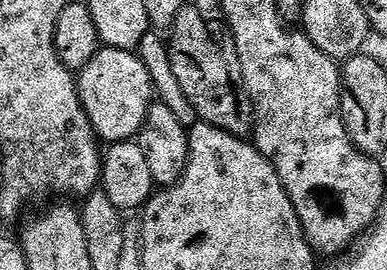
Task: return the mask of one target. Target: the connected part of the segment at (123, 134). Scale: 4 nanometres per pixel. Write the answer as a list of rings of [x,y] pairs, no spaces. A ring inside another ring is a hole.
[[[102,46],[96,57],[79,73],[77,92],[83,109],[102,144],[124,143],[140,136],[149,108],[155,102],[155,88],[140,54]]]

